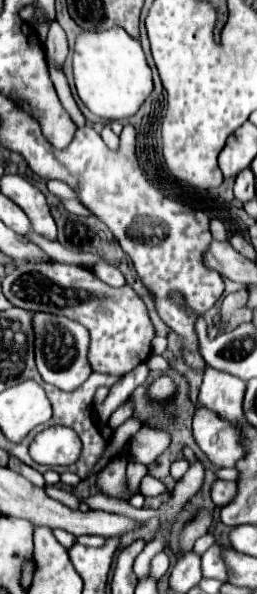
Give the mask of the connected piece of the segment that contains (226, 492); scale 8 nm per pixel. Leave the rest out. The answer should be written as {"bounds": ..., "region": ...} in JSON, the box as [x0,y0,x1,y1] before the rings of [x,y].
{"bounds":[212,480,238,508],"region":[[[216,480],[212,486],[212,500],[218,508],[226,506],[230,500],[234,500],[234,496],[238,494],[238,484],[236,482],[224,482],[224,480]]]}

